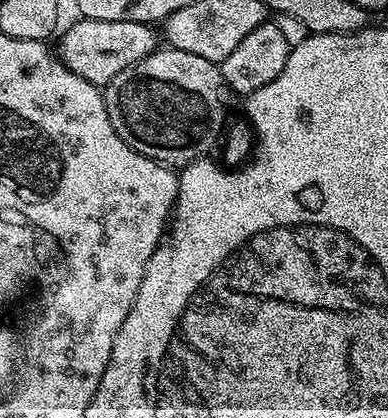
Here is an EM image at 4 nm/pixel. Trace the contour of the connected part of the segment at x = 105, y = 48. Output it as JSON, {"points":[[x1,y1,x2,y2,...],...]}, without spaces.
{"points":[[83,17,77,21,66,31,61,31,62,39,56,45,56,53,68,69,76,72,76,76,84,76,84,80,99,88,104,88,116,76,120,76,124,68,132,68,132,64,154,53,160,46,155,27,144,22,109,22]]}

